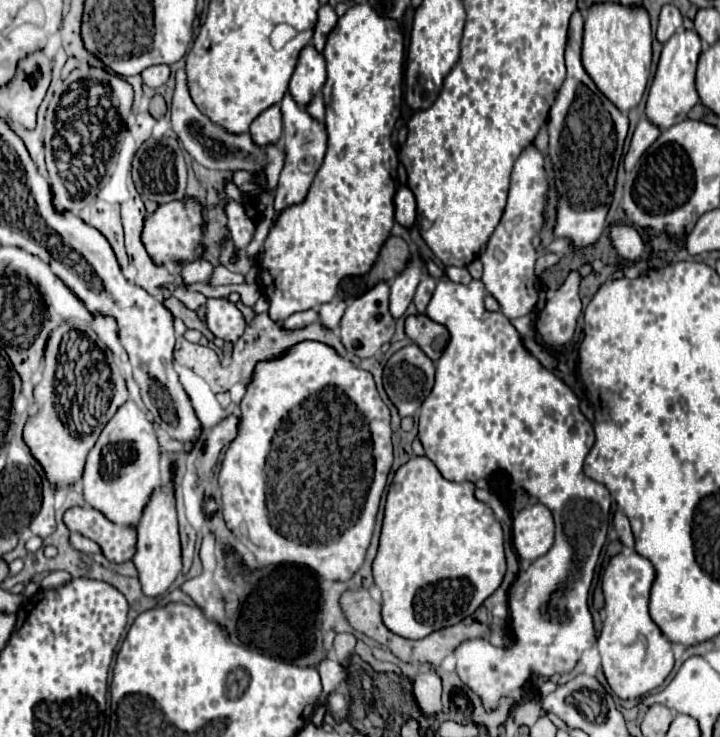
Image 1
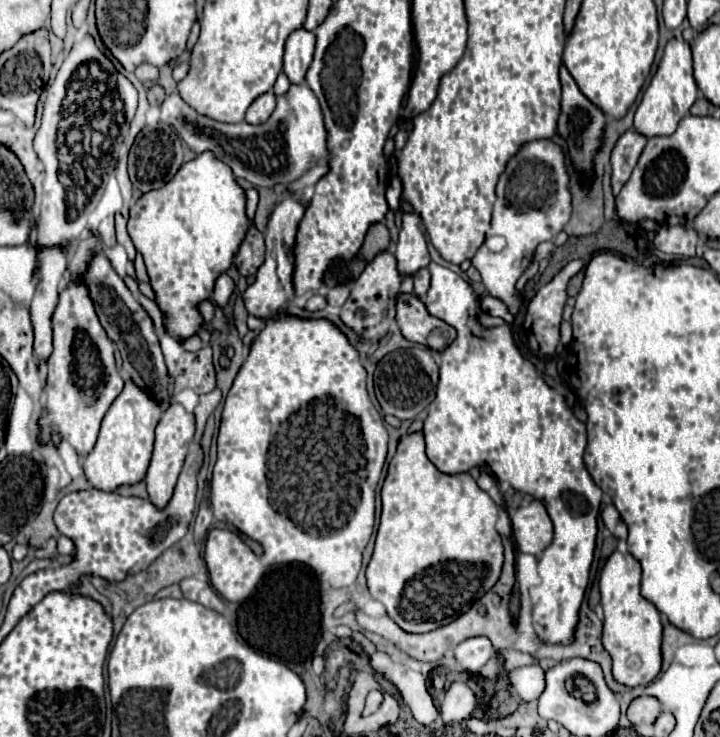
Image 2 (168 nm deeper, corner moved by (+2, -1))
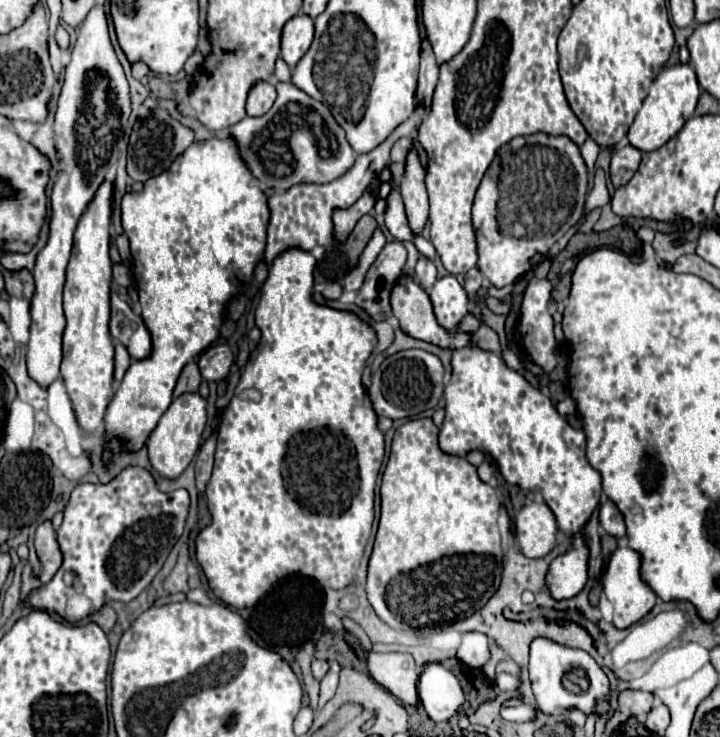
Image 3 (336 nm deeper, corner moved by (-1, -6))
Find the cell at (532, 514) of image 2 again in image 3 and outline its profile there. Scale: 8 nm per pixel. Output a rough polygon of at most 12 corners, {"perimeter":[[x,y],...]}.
{"perimeter":[[545,503],[525,505],[515,531],[525,557],[555,547],[557,523]]}

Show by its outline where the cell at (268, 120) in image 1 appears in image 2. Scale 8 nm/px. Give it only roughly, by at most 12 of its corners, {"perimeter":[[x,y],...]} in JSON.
{"perimeter":[[274,92],[260,94],[246,112],[246,122],[262,124],[276,108]]}

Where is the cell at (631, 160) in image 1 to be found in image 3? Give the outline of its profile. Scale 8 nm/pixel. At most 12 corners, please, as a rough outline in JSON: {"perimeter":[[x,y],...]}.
{"perimeter":[[633,145],[617,149],[611,159],[611,183],[623,187],[641,163]]}

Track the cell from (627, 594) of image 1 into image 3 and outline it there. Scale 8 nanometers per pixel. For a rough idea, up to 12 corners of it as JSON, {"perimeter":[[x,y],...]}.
{"perimeter":[[617,549],[603,575],[613,625],[641,621],[657,595],[639,575],[639,553]]}

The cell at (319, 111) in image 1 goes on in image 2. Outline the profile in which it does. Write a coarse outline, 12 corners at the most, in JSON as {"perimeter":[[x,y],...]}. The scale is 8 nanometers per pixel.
{"perimeter":[[290,84],[262,124],[196,114],[178,92],[160,118],[254,186],[328,158],[318,98]]}

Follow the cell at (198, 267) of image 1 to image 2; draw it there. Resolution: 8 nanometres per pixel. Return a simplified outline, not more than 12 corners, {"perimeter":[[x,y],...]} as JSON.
{"perimeter":[[228,274],[216,280],[214,302],[228,304],[234,292],[234,280]]}

